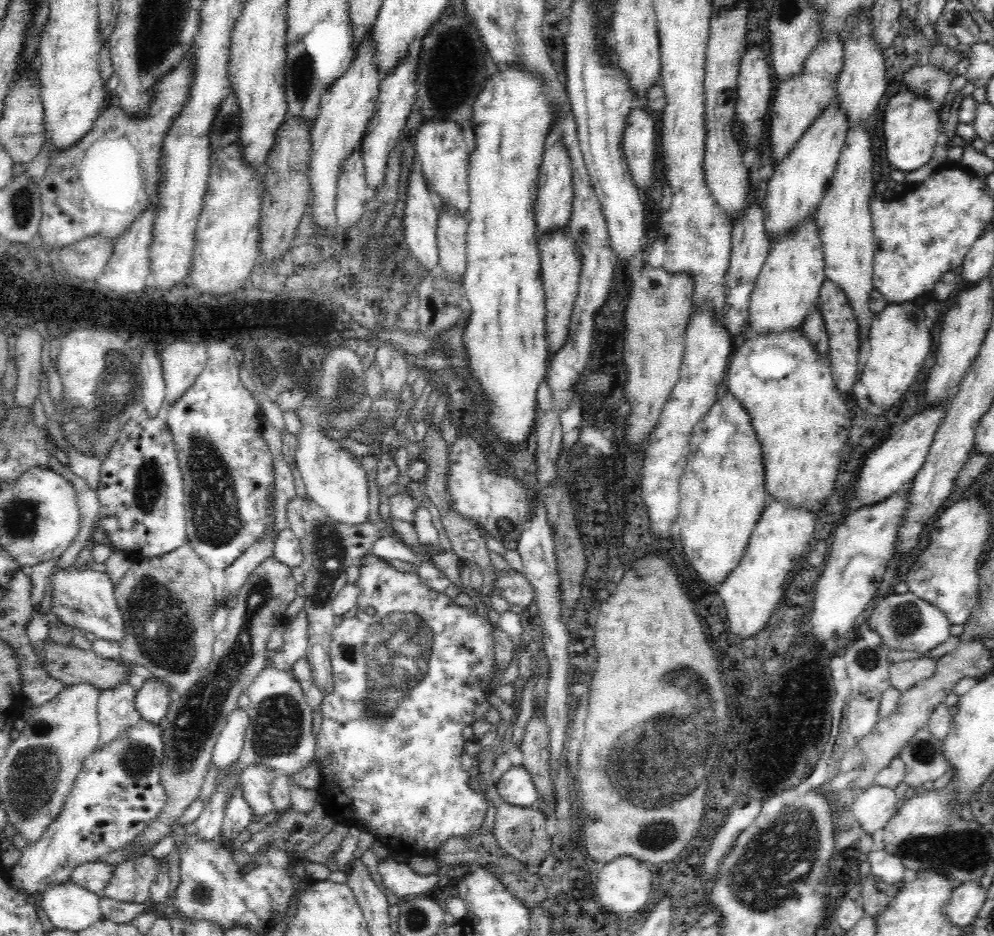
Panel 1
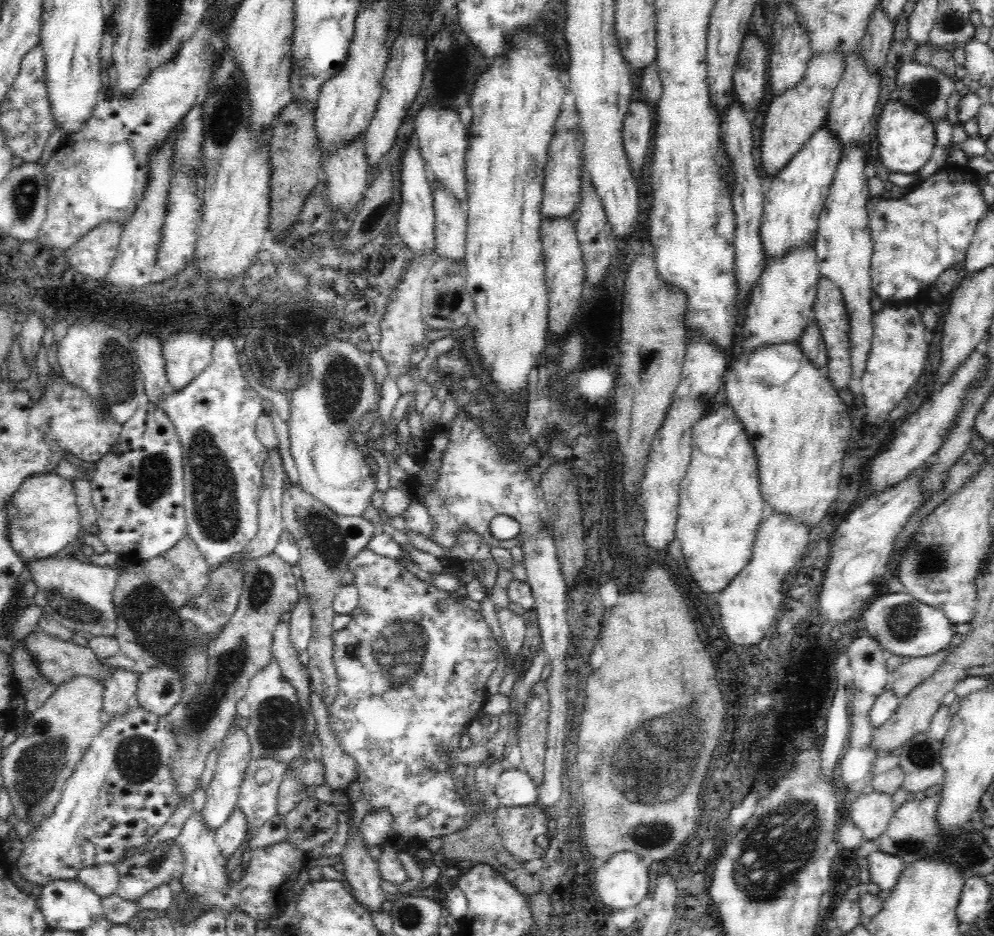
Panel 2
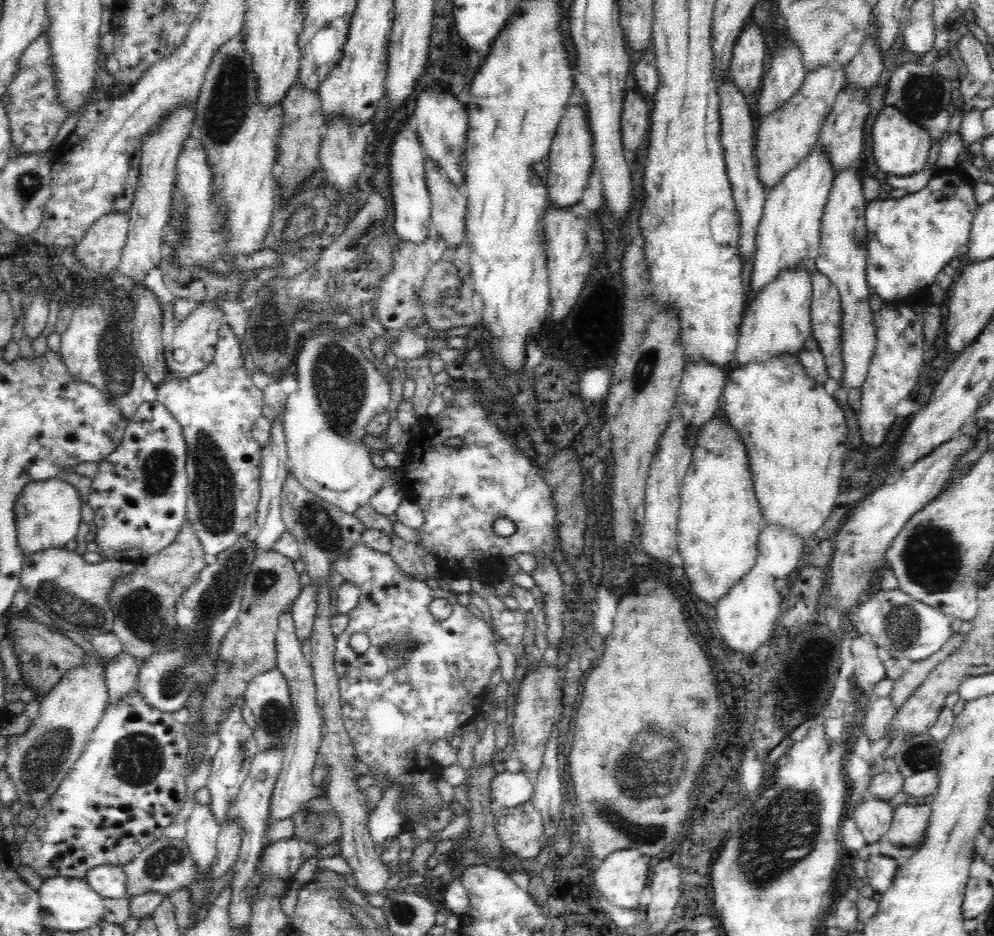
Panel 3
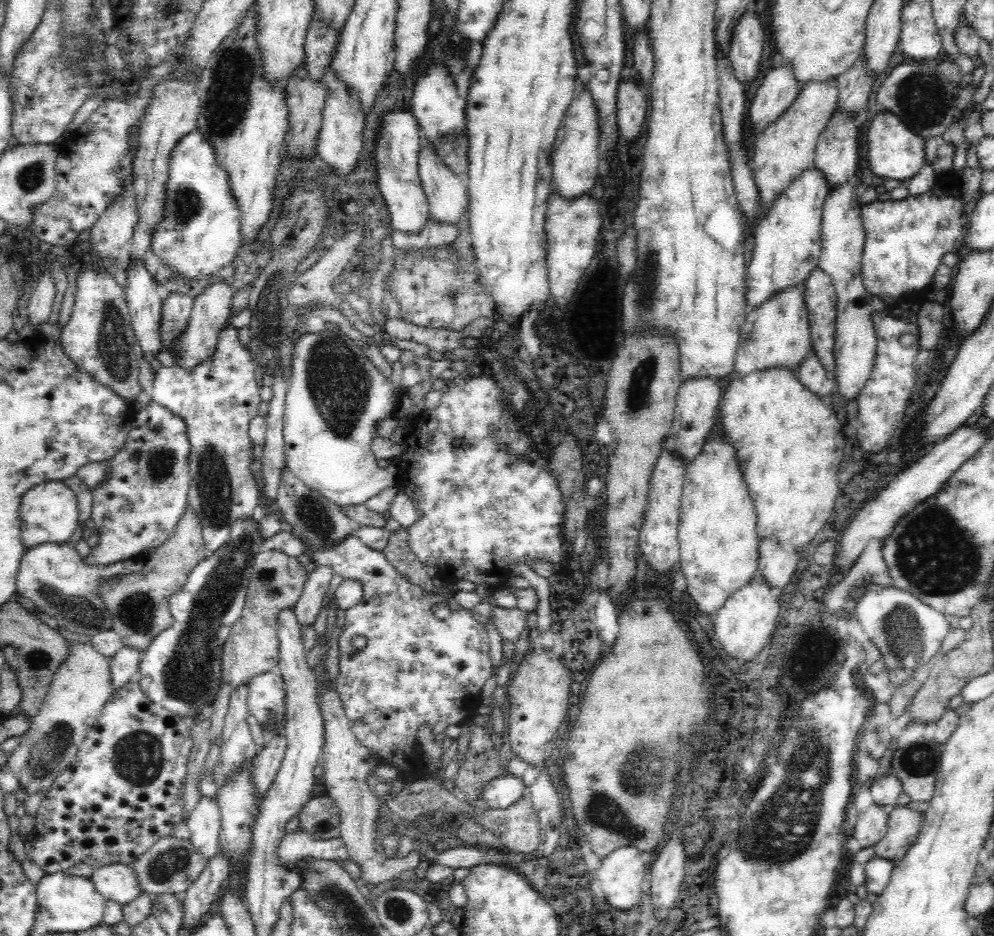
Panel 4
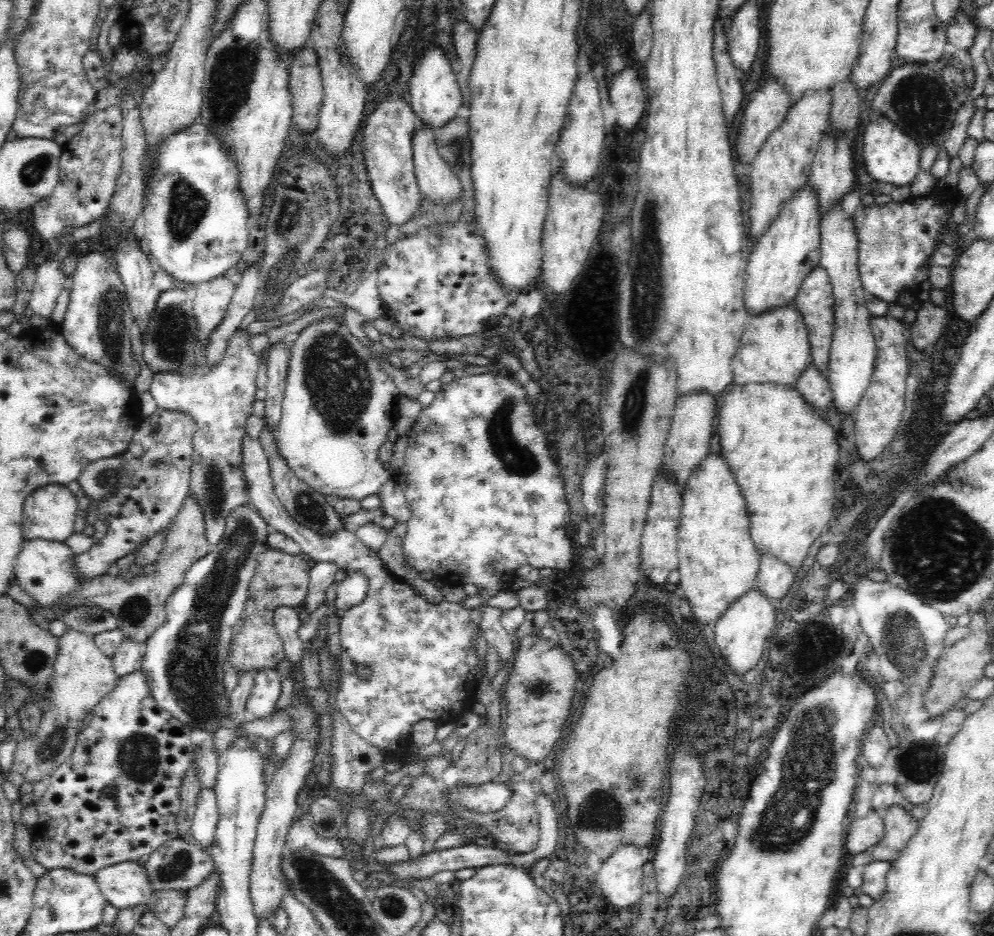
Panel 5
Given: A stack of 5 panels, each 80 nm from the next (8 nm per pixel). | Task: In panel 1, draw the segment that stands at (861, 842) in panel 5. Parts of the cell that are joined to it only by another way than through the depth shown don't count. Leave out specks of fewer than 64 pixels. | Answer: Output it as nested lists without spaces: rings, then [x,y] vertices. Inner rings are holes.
[[[872,783],[861,790],[849,810],[863,832],[871,836],[878,835],[888,820],[897,813],[896,795],[893,790]]]

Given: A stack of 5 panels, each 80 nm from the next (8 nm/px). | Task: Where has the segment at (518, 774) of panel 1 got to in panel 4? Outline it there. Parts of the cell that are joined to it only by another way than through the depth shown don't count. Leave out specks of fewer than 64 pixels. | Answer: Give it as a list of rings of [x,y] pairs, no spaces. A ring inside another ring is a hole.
[[[505,772],[484,784],[478,799],[484,801],[486,809],[505,809],[524,794],[524,783],[520,777]]]

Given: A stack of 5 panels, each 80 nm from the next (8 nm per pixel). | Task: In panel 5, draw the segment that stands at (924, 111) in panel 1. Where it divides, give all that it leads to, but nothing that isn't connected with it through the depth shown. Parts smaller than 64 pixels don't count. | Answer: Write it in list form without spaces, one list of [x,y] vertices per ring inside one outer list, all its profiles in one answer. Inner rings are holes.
[[[876,115],[876,122],[867,124],[862,142],[862,158],[865,171],[874,180],[892,184],[895,188],[911,184],[920,172],[920,147],[906,133],[903,133],[882,115]]]

